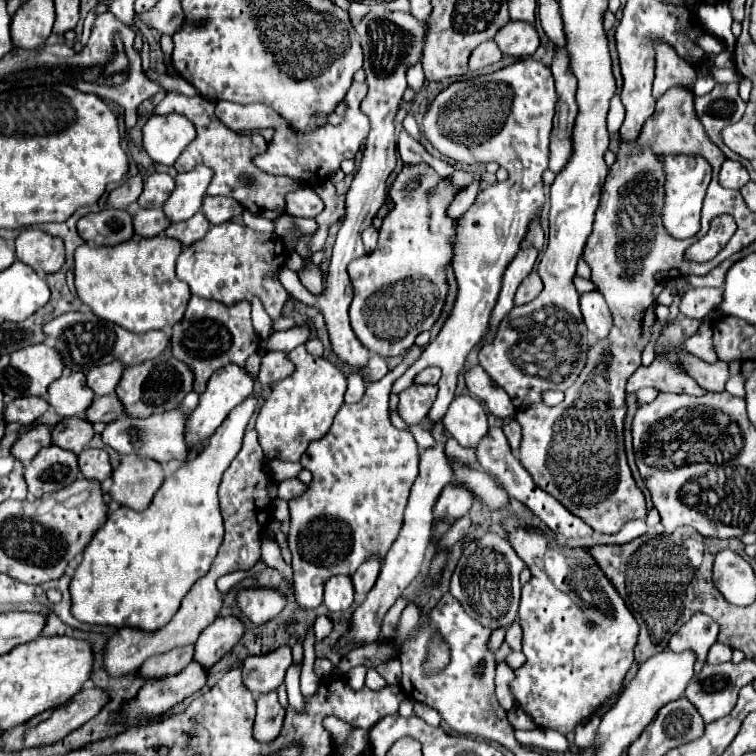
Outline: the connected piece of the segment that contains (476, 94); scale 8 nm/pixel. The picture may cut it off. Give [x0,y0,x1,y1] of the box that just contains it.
[393,58,557,428]

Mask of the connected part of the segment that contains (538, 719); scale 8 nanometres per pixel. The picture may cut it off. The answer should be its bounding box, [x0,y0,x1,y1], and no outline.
[503,514,639,734]

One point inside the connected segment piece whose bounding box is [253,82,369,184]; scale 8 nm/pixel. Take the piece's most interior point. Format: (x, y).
(309, 157)

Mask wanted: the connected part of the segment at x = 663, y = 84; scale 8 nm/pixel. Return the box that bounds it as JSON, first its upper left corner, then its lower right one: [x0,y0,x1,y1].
[653,40,697,98]

